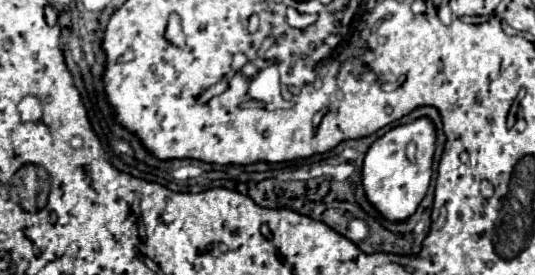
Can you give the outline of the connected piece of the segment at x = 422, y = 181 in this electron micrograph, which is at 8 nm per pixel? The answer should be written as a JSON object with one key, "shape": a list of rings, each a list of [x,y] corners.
{"shape":[[[418,118],[410,124],[402,124],[378,138],[364,156],[362,164],[362,186],[364,196],[382,214],[390,216],[390,222],[408,220],[420,206],[432,178],[432,156],[434,156],[436,132],[430,118]]]}

